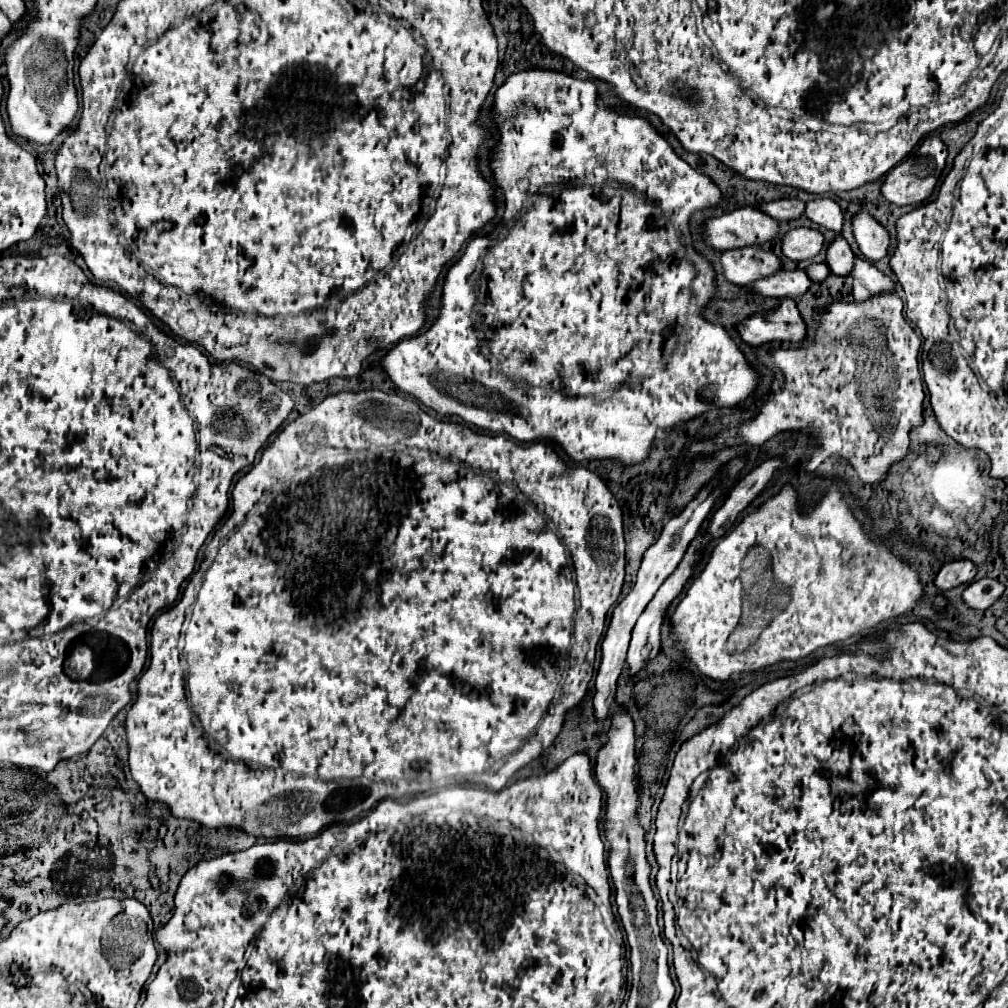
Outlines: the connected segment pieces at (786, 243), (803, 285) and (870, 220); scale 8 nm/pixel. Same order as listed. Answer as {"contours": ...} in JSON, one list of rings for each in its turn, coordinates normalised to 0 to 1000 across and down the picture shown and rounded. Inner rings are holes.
{"contours":[[[[790,225],[776,235],[776,251],[788,259],[808,257],[817,247],[817,243],[817,233],[806,225]]],[[[798,267],[774,269],[766,275],[746,281],[744,285],[754,293],[762,293],[762,295],[792,295],[806,285],[806,277],[800,273]]],[[[853,209],[847,215],[847,235],[855,253],[859,253],[863,259],[871,259],[881,253],[885,235],[881,227],[871,221],[861,209]]]]}

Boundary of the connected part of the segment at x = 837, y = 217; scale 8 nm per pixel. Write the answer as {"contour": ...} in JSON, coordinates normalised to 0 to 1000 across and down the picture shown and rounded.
{"contour":[[[808,197],[800,201],[800,215],[817,227],[833,231],[837,225],[837,207],[827,197]]]}

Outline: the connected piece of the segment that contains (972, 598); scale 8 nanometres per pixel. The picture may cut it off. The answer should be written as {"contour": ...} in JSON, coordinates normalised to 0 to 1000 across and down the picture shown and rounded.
{"contour":[[[978,572],[972,576],[966,576],[956,588],[954,594],[964,602],[964,604],[980,604],[994,588],[996,588],[996,580],[990,574]]]}

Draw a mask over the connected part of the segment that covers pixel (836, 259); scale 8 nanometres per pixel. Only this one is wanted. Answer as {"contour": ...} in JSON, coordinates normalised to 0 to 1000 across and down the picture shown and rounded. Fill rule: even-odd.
{"contour":[[[829,235],[821,245],[821,263],[825,271],[829,273],[843,273],[843,267],[847,267],[849,253],[845,245],[839,241],[837,235]]]}

